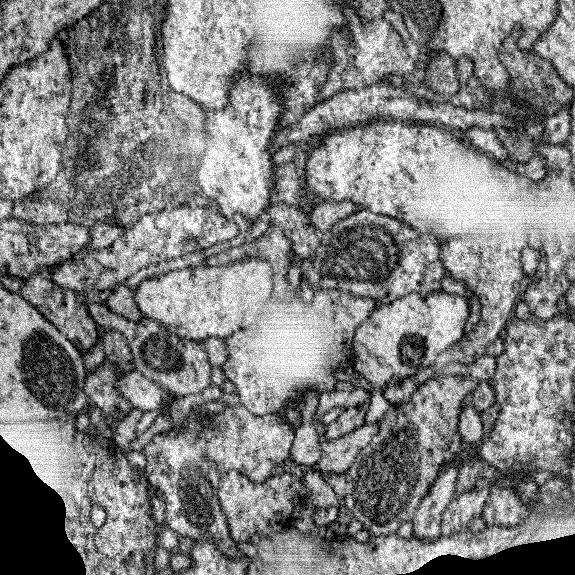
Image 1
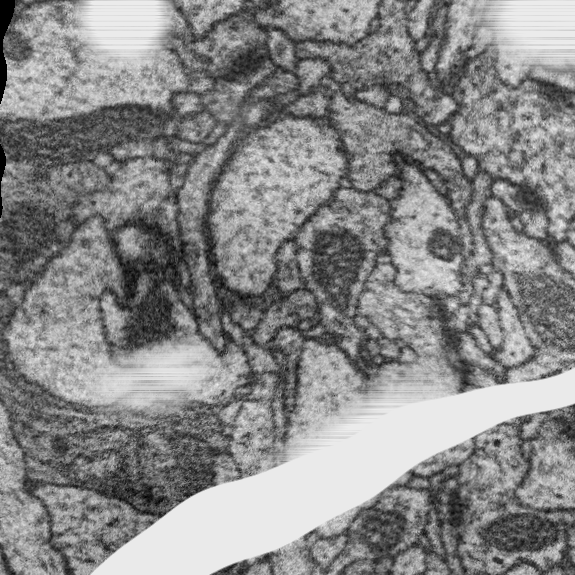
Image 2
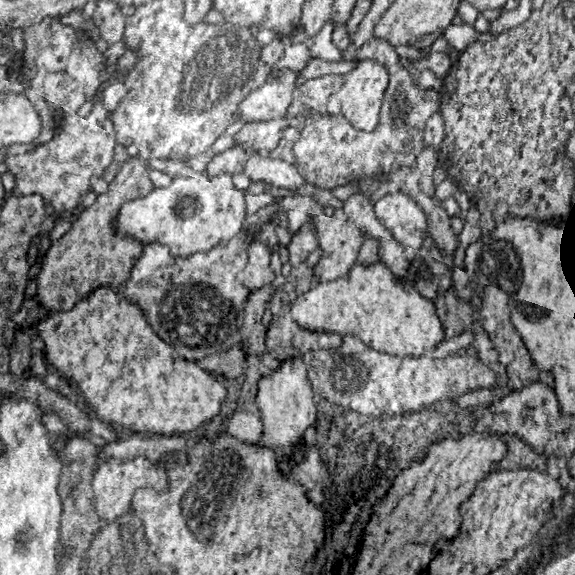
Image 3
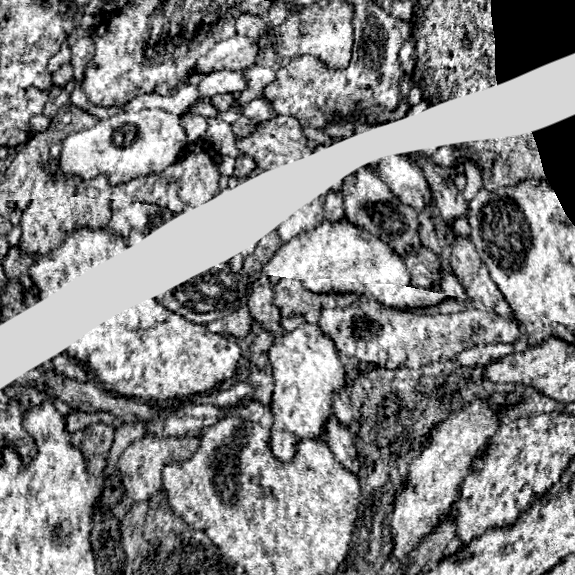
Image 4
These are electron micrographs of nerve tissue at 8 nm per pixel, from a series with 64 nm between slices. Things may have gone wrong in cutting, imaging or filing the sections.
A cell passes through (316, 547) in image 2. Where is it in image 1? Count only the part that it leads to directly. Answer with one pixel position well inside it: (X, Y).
(122, 301)

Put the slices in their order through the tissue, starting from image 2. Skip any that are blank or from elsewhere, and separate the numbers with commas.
2, 1, 4, 3

